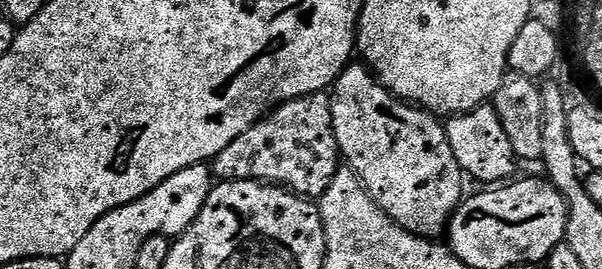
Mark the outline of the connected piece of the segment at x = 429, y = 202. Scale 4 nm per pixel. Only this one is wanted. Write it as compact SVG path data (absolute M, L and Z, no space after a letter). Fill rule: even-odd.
M353 61L344 68L344 72L336 79L330 88L332 101L332 116L334 117L334 137L340 146L340 154L343 162L352 168L353 173L360 179L360 184L368 190L368 196L384 210L384 214L400 227L405 227L412 235L418 235L421 239L439 240L447 232L448 223L452 215L459 209L465 198L464 183L466 176L463 169L458 165L454 157L454 149L450 149L447 126L433 112L426 111L410 103L405 103L398 95L393 95L363 62Z

